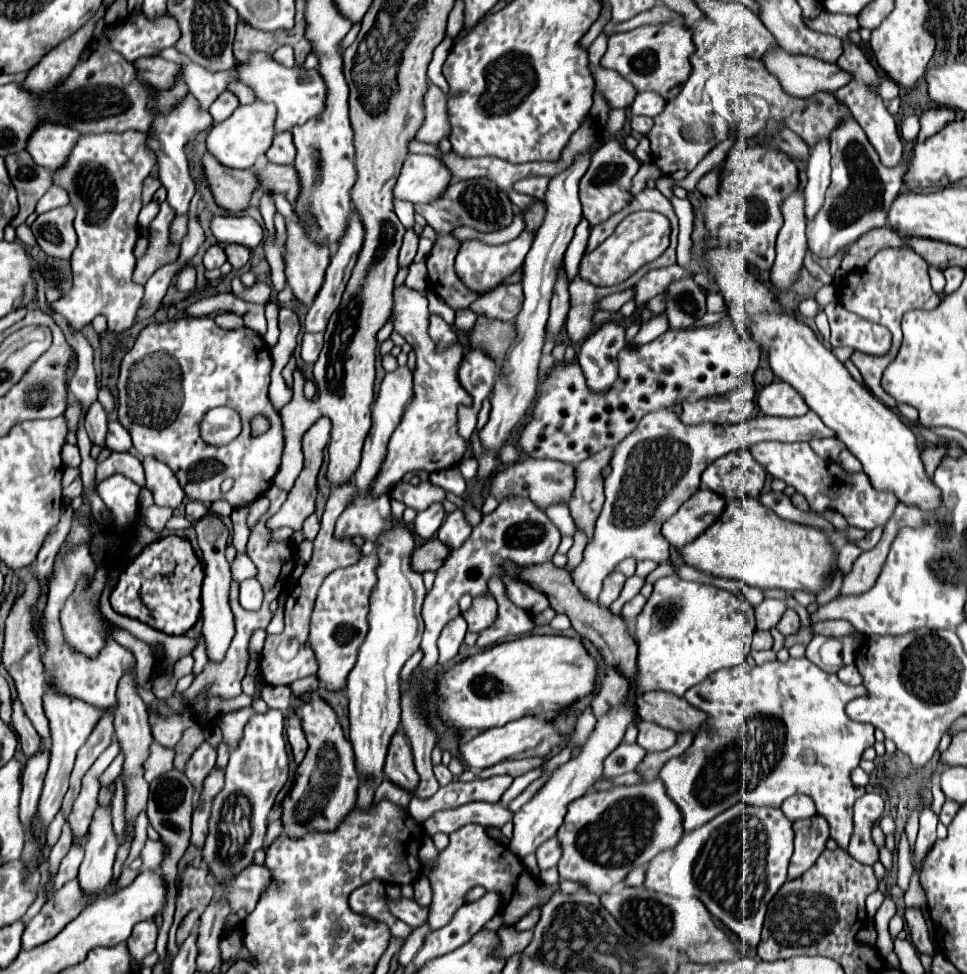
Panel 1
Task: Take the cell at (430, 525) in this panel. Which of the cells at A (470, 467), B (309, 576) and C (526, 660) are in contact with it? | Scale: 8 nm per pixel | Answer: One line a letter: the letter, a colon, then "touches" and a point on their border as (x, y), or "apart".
A: apart
B: apart
C: apart

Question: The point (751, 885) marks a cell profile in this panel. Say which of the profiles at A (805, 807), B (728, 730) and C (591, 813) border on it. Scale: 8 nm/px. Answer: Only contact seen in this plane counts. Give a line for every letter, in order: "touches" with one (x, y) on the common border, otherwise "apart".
A: touches (785, 815)
B: touches (734, 806)
C: touches (669, 847)

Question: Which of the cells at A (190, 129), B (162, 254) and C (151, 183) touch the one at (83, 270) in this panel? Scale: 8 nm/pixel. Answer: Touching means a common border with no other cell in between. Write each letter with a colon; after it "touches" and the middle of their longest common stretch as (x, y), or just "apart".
A: touches (151, 148)
B: touches (133, 275)
C: touches (141, 189)

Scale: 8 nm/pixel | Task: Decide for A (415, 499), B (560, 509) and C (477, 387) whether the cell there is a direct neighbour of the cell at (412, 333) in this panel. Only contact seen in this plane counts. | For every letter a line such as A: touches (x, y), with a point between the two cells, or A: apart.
A: touches (393, 485)
B: apart
C: touches (460, 383)

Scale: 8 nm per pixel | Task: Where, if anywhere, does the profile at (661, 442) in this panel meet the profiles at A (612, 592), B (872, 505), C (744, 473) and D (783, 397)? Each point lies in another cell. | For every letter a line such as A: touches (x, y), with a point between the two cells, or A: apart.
A: touches (602, 584)
B: touches (779, 440)
C: touches (717, 459)
D: touches (783, 416)

